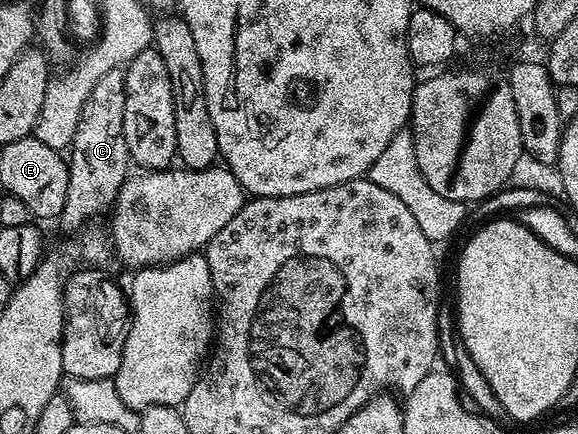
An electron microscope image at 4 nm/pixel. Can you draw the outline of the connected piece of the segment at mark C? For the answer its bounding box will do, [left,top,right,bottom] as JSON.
[58,68,130,229]

